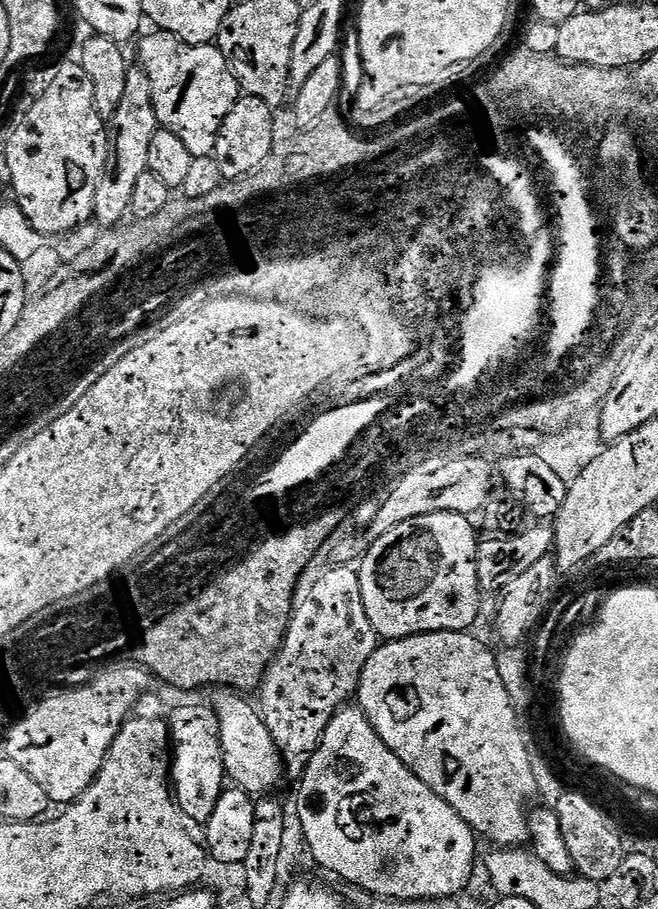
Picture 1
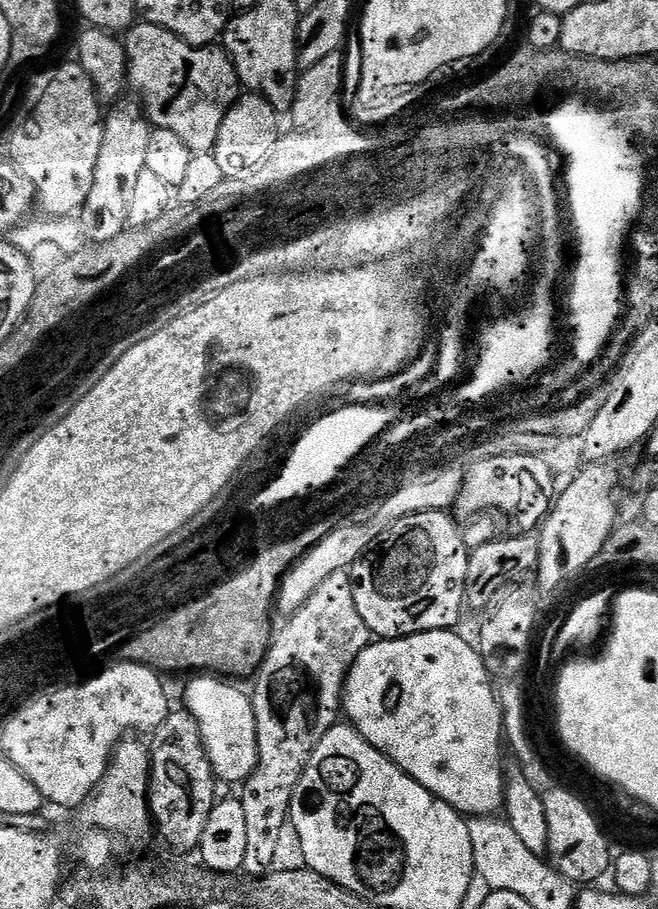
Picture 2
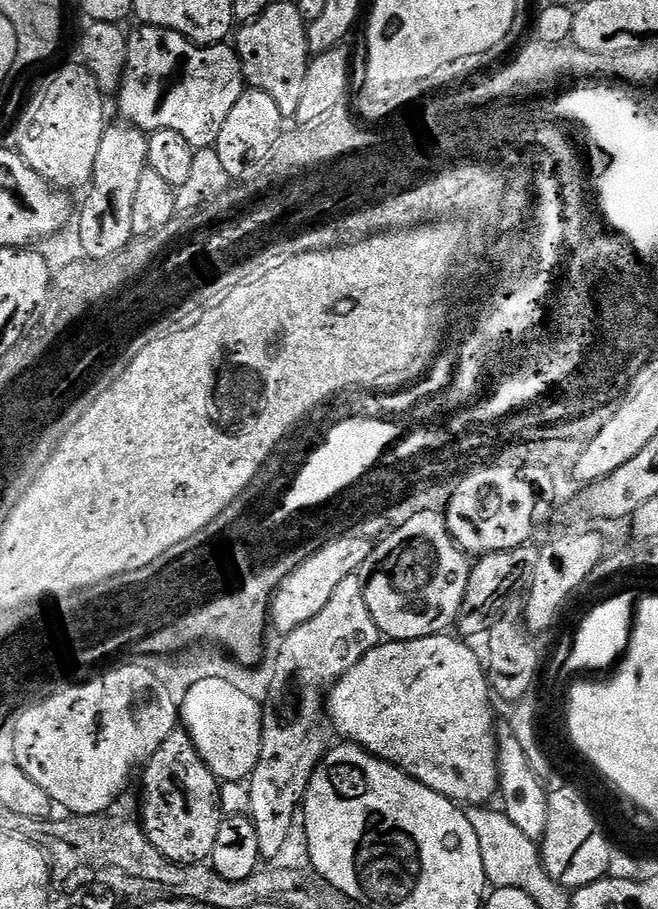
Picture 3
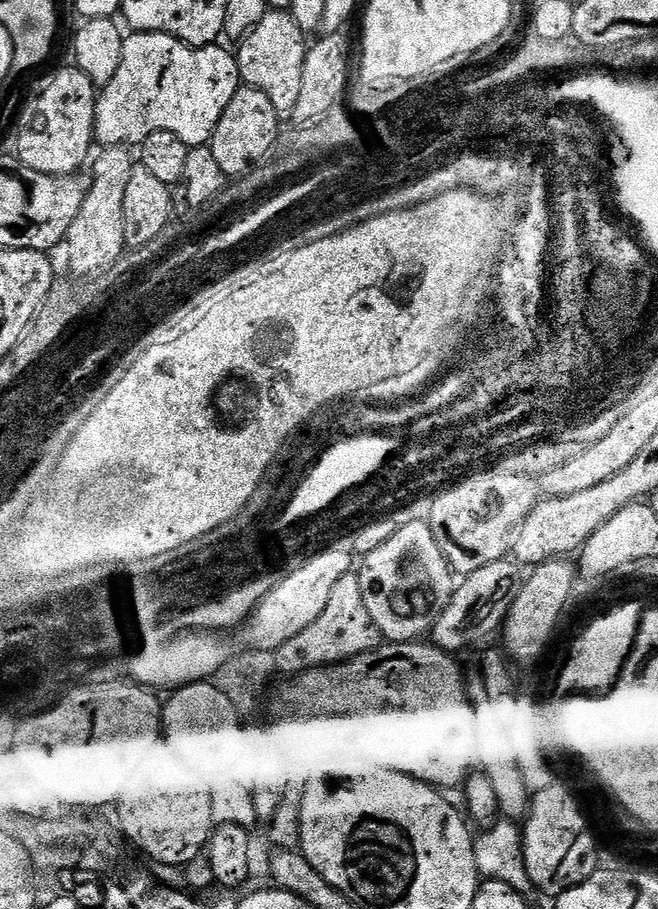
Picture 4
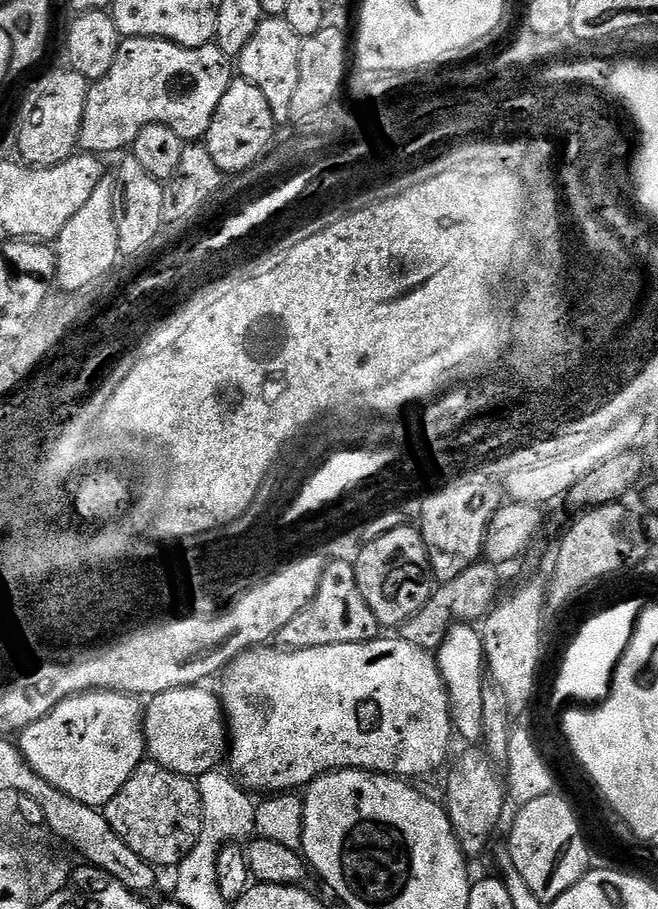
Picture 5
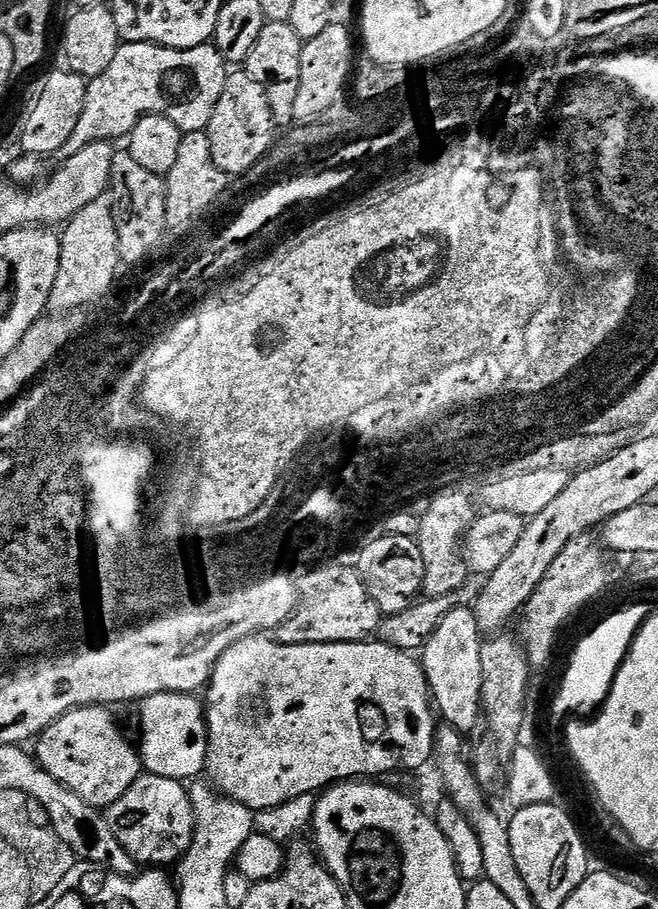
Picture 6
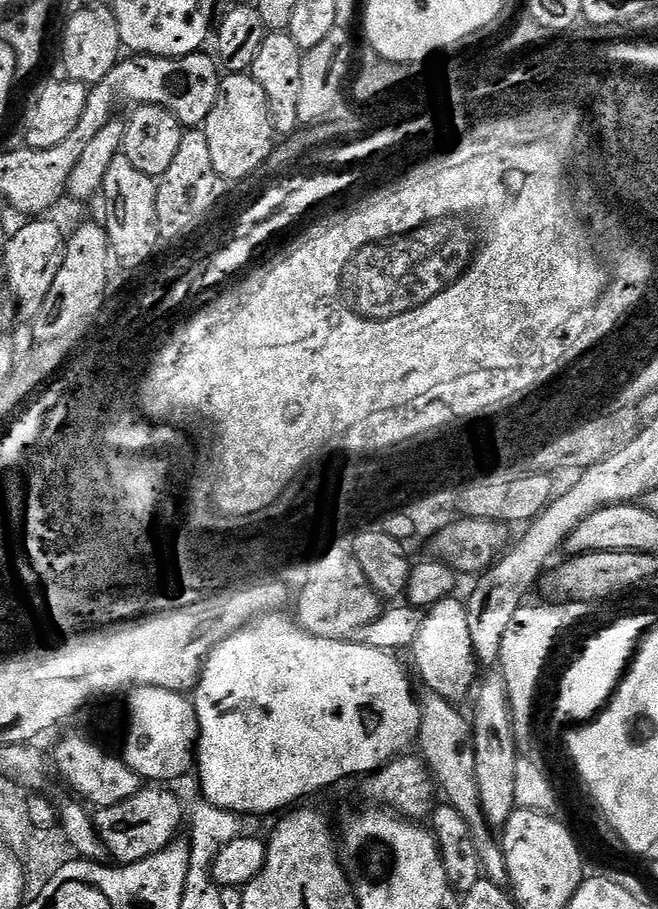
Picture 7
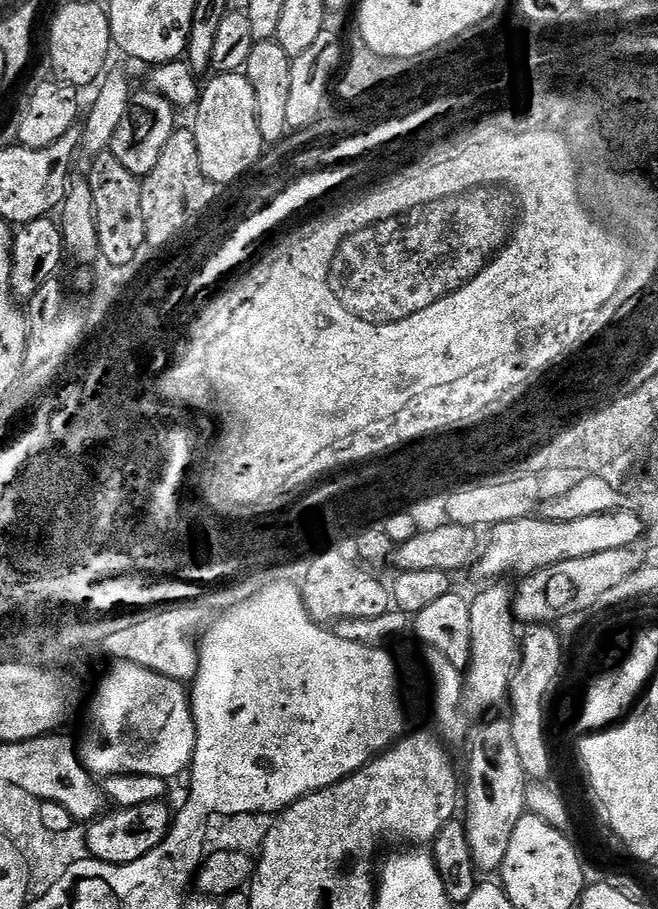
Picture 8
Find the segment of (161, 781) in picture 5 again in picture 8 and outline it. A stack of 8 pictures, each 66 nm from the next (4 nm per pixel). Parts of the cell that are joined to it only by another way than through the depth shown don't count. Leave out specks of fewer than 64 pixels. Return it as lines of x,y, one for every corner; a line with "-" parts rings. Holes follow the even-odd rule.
157,802
143,804
137,808
116,808
105,811
87,825
84,832
84,846
87,855
93,860
101,860
107,864
129,864
138,862
154,846
158,846
166,838
172,826
173,813
168,812
167,803

